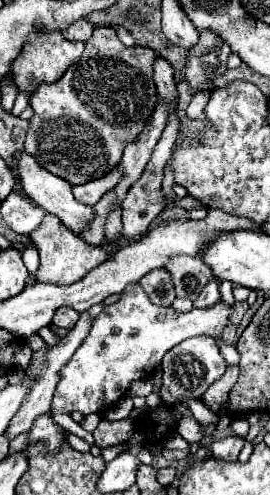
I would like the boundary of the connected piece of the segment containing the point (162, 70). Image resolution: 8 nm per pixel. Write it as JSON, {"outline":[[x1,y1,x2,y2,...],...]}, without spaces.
{"outline":[[158,58,158,60,154,62,154,82,156,82,156,88,158,88,158,96,160,96,162,100,178,104,174,70,172,70,172,66,170,66,164,58]]}

